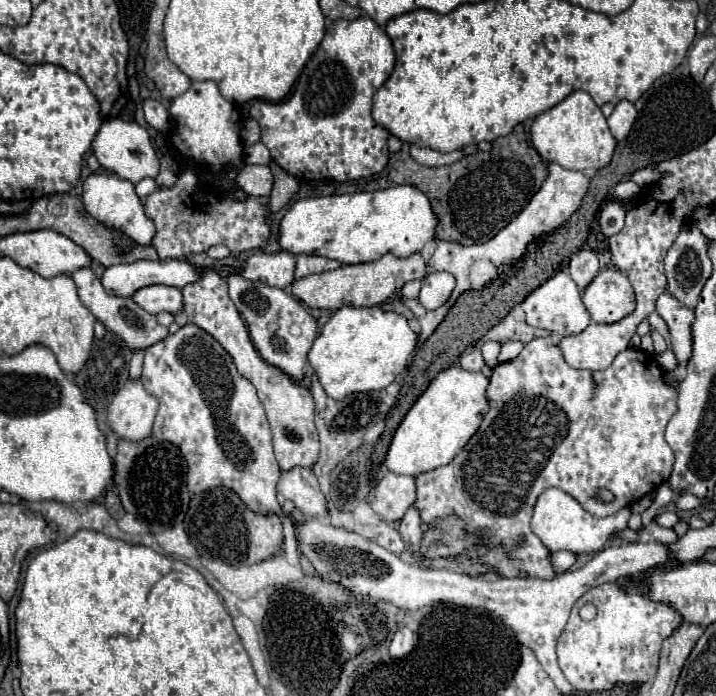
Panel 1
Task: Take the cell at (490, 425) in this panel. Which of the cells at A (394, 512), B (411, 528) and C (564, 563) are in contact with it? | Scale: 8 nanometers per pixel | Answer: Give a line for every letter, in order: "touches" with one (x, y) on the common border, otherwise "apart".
A: touches (416, 491)
B: touches (419, 517)
C: touches (551, 564)

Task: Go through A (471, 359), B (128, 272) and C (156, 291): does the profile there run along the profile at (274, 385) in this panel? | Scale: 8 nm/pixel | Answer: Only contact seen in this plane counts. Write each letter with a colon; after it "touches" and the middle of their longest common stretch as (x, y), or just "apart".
A: apart
B: touches (193, 281)
C: touches (182, 300)

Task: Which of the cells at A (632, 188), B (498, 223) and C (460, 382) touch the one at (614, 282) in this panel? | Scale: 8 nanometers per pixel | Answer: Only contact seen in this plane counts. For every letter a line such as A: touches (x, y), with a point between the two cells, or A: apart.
A: apart
B: apart
C: apart

